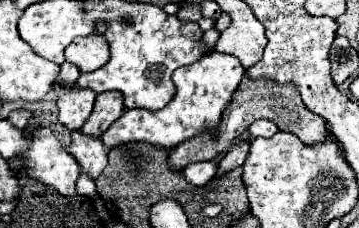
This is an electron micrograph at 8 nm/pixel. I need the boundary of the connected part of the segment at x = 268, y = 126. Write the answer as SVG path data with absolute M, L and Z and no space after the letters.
M256 120L256 122L248 128L248 134L250 134L252 138L258 138L258 136L270 138L270 136L274 136L276 132L278 132L278 126L276 126L274 122L270 122L270 120Z

